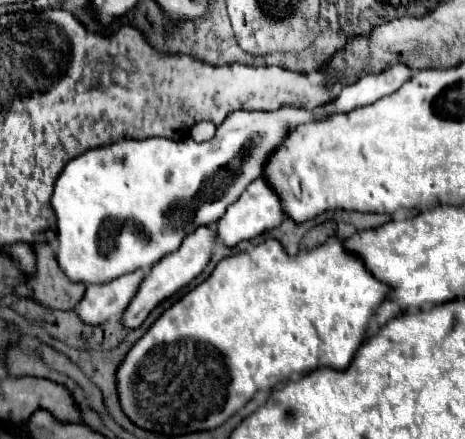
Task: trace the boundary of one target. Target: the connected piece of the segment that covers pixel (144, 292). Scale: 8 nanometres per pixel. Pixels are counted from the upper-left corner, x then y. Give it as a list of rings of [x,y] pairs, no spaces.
[[[210,227],[204,229],[196,229],[196,233],[190,233],[188,237],[184,237],[180,249],[176,253],[170,253],[168,257],[158,261],[158,267],[154,265],[148,275],[144,277],[142,285],[138,287],[136,295],[132,297],[130,305],[126,307],[120,323],[124,329],[136,329],[142,325],[142,321],[148,317],[148,313],[164,299],[168,299],[170,295],[174,295],[176,291],[180,291],[184,285],[188,285],[194,277],[198,277],[202,273],[202,269],[206,267],[206,263],[210,261],[210,253],[214,247],[214,233]]]

